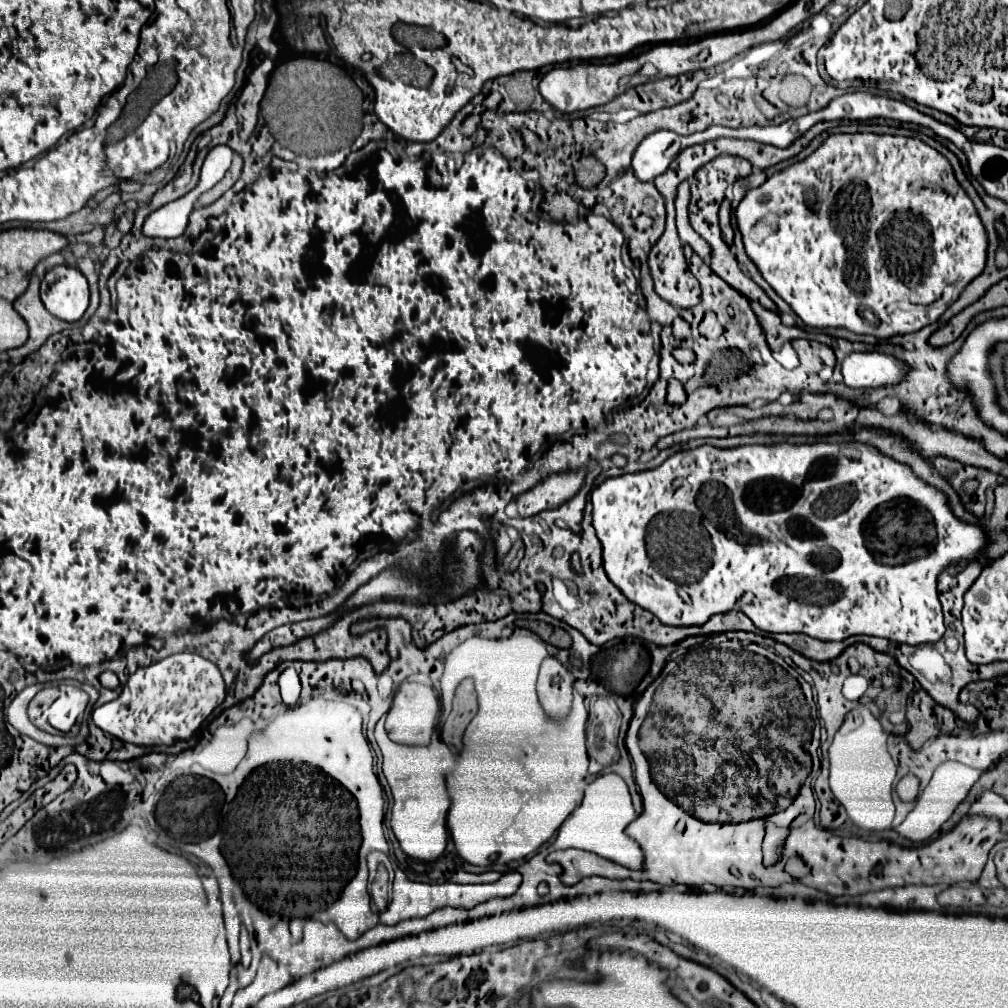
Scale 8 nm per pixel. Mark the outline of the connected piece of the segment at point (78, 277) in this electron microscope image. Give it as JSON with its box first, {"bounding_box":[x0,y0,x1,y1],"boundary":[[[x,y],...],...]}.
{"bounding_box":[42,265,88,321],"boundary":[[[58,265],[46,271],[42,285],[44,307],[62,321],[78,321],[88,307],[88,283],[78,267]]]}

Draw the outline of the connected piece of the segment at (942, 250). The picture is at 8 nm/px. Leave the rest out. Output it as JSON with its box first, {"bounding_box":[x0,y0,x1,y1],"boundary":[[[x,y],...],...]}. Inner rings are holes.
{"bounding_box":[736,133,988,337],"boundary":[[[876,133],[830,135],[810,157],[786,167],[784,171],[774,173],[762,187],[750,189],[746,197],[740,201],[736,209],[736,217],[738,217],[740,233],[744,237],[746,253],[758,265],[762,277],[774,287],[774,291],[810,327],[820,327],[820,329],[846,327],[854,333],[868,333],[876,337],[892,337],[892,335],[904,335],[910,331],[920,331],[922,327],[934,323],[960,297],[964,287],[982,273],[984,263],[986,263],[986,249],[988,249],[988,239],[986,239],[982,221],[970,197],[956,181],[950,163],[944,165],[944,161],[948,161],[944,155],[940,155],[936,149],[928,147],[920,139],[912,139],[912,137],[876,135]],[[928,169],[940,169],[940,171],[932,171],[934,177],[932,173],[930,177],[922,177],[920,173],[928,173]],[[848,181],[852,181],[852,185],[858,185],[858,187],[846,187],[846,193],[836,193],[836,189],[840,189],[840,185],[848,185]]]}

